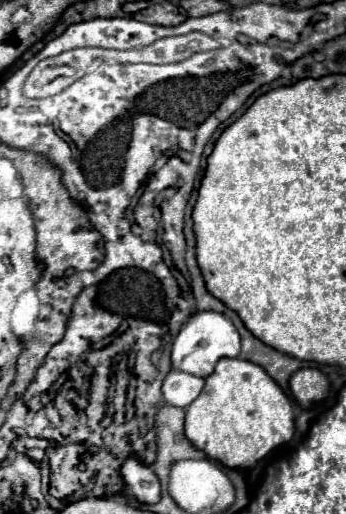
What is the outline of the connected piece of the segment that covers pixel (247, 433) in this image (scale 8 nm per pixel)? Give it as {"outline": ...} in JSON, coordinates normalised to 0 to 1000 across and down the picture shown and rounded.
{"outline":[[[639,698],[621,714],[621,726],[592,737],[592,753],[581,768],[540,792],[535,811],[535,846],[540,854],[581,877],[592,877],[610,893],[639,897],[650,909],[714,912],[754,897],[795,870],[841,858],[853,839],[847,823],[847,792],[818,757],[766,726],[760,714],[731,710],[702,698]]]}

